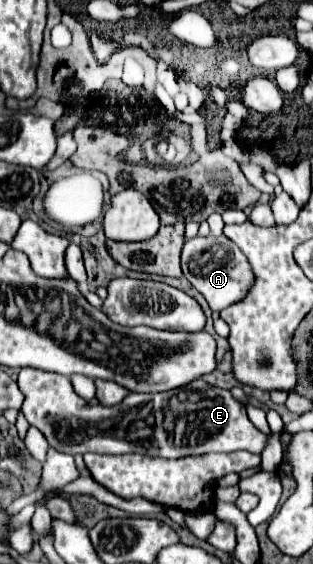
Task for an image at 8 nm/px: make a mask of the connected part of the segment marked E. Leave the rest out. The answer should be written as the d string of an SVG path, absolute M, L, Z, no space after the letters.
M24 367L18 373L18 387L24 393L22 413L28 423L46 435L52 449L70 455L94 451L114 455L146 453L174 459L214 451L230 453L238 449L262 453L266 445L266 435L252 425L246 407L236 401L230 391L208 385L202 379L162 393L130 393L120 405L98 407L96 411L88 411L86 401L74 393L70 379L58 373Z

